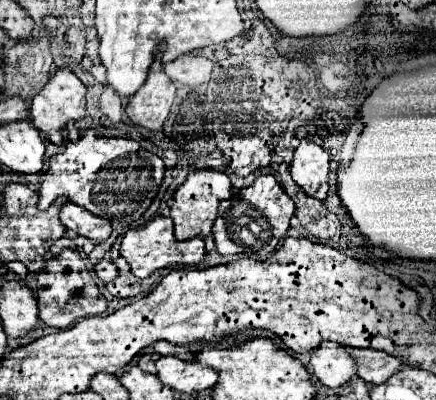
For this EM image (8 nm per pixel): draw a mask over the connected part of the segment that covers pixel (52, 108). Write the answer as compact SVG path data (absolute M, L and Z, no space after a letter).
M57 68L45 88L41 92L37 92L37 96L33 96L31 100L31 122L35 128L39 128L41 132L47 132L47 140L55 142L55 144L61 144L63 136L57 134L69 120L79 120L85 116L85 94L87 94L87 88L83 86L83 82L69 70L69 68Z

